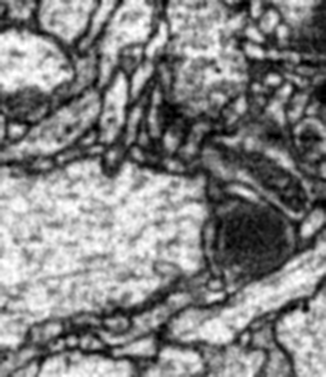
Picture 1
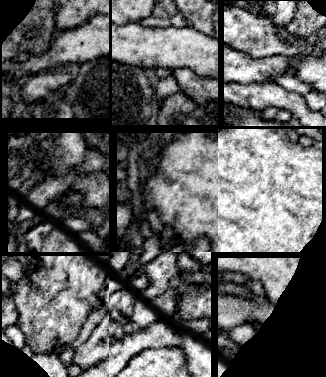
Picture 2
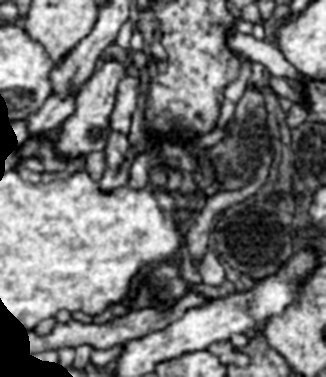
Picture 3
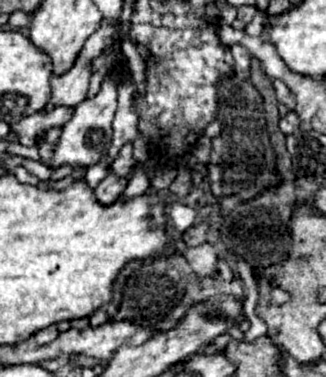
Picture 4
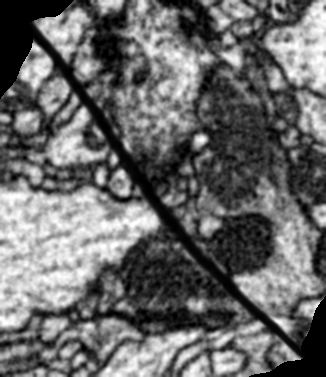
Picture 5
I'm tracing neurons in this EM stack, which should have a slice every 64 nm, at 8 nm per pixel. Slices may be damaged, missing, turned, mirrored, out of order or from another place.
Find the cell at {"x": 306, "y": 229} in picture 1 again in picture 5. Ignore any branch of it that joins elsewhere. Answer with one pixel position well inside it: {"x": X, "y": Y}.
{"x": 322, "y": 214}

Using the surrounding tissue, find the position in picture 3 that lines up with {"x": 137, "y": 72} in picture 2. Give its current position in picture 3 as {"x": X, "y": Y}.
{"x": 249, "y": 275}

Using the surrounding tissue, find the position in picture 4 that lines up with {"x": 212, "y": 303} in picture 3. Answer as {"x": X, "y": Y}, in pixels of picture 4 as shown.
{"x": 213, "y": 301}

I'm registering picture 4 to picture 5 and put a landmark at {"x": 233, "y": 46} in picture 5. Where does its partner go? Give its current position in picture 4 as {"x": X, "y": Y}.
{"x": 238, "y": 33}

